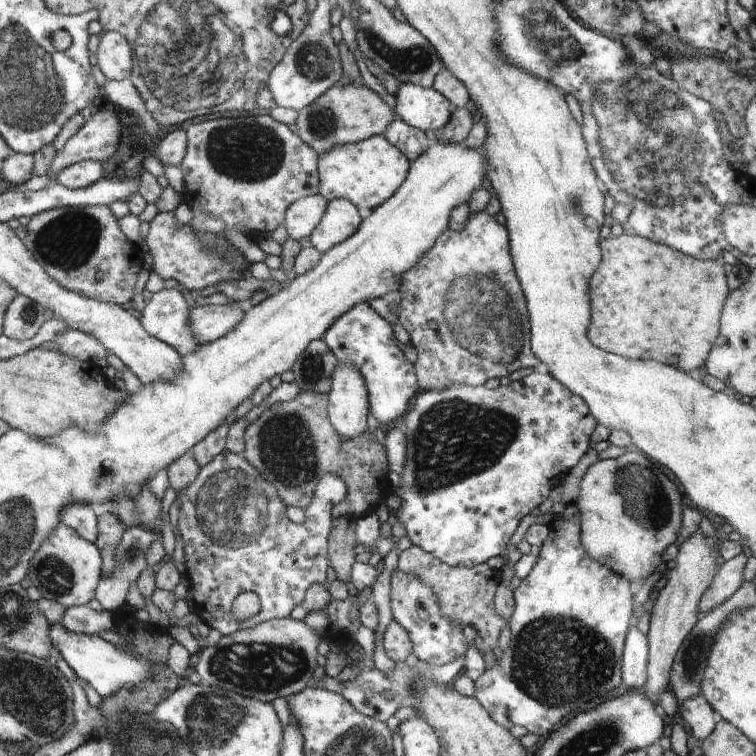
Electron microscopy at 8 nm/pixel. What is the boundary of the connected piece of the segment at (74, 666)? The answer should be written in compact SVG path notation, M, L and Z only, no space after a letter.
M62 623L53 625L52 640L66 664L81 681L88 682L103 699L113 695L119 688L146 683L153 679L155 665L146 659L139 659L125 653L118 646L99 638L97 635L85 635L70 632Z

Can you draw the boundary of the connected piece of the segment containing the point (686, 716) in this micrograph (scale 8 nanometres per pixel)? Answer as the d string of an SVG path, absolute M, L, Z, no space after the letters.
M704 694L678 704L678 716L687 726L689 734L701 740L713 734L719 721L718 715Z

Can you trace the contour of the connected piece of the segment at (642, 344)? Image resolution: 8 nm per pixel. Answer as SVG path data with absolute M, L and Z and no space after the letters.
M611 234L602 240L602 268L590 280L590 300L594 300L594 324L590 324L590 340L598 348L626 358L652 358L659 363L690 373L705 364L718 338L718 318L722 312L728 284L724 266L712 260L700 260L678 252L640 235Z

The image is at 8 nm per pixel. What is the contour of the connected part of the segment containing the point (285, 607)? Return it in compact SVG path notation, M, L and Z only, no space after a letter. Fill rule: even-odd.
M224 449L208 464L205 464L189 487L177 492L176 502L179 507L179 530L184 543L187 564L187 578L194 588L194 606L192 612L209 628L216 628L223 636L232 635L237 630L252 628L258 623L270 619L290 617L294 606L302 604L304 594L308 594L313 584L324 584L328 562L329 532L333 518L330 510L347 493L347 486L341 477L326 475L316 488L312 505L305 509L305 521L302 526L292 524L286 518L285 502L277 488L261 475L261 472L242 457ZM252 591L261 602L260 611L248 619L236 620L231 613L232 602L241 592Z

